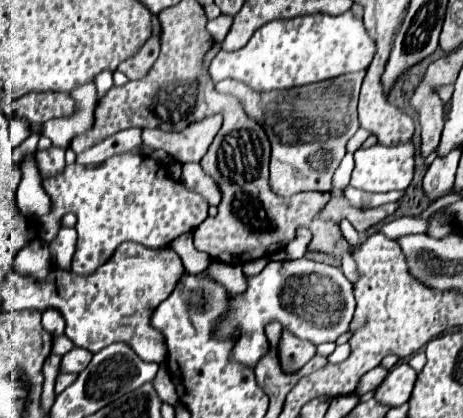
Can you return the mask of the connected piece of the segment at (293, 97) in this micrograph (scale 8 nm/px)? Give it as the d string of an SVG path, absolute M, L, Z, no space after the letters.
M227 78L217 84L217 90L237 96L245 104L247 114L265 128L271 148L273 148L271 152L271 188L275 194L293 196L305 190L317 190L317 192L331 190L331 176L333 176L333 170L339 166L341 158L345 156L345 144L359 130L357 102L347 102L347 104L329 102L329 80L307 84L307 86L297 86L297 88L289 88L281 92L253 92L247 84Z

